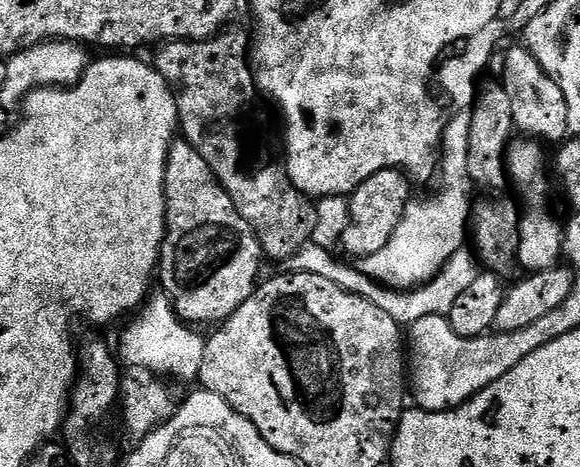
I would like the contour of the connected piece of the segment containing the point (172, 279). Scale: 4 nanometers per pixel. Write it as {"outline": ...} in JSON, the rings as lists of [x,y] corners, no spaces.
{"outline":[[[184,138],[175,139],[168,150],[168,158],[166,159],[166,237],[162,240],[162,250],[158,258],[157,271],[160,273],[160,280],[162,276],[161,291],[169,297],[176,315],[190,326],[201,326],[200,324],[217,326],[221,324],[233,312],[240,310],[240,306],[244,306],[244,302],[248,302],[248,298],[258,287],[260,283],[258,271],[262,268],[262,260],[264,261],[264,253],[262,244],[258,240],[257,232],[240,214],[240,210],[236,210],[232,198],[222,189],[221,182],[214,177],[214,171],[208,166],[208,162],[204,162],[204,158],[200,158],[200,150],[193,148]]]}

